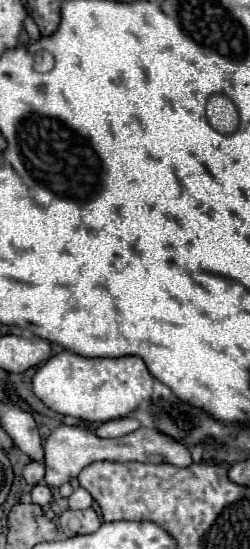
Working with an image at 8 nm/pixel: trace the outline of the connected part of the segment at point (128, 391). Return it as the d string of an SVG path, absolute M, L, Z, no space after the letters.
M61 351L41 365L33 377L33 393L53 411L85 421L111 421L125 417L153 391L153 375L137 355L125 357L81 357L73 351Z

